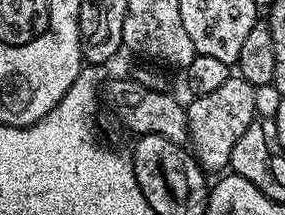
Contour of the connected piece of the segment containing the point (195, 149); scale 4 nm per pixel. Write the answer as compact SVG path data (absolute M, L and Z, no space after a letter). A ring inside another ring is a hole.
M230 74L227 82L219 86L219 90L211 94L193 96L190 101L185 113L192 155L206 173L213 174L217 171L220 173L229 168L231 150L235 150L235 142L239 142L243 130L247 130L247 126L251 126L251 122L257 116L255 88L252 88L239 74ZM220 168L223 169L220 170Z

